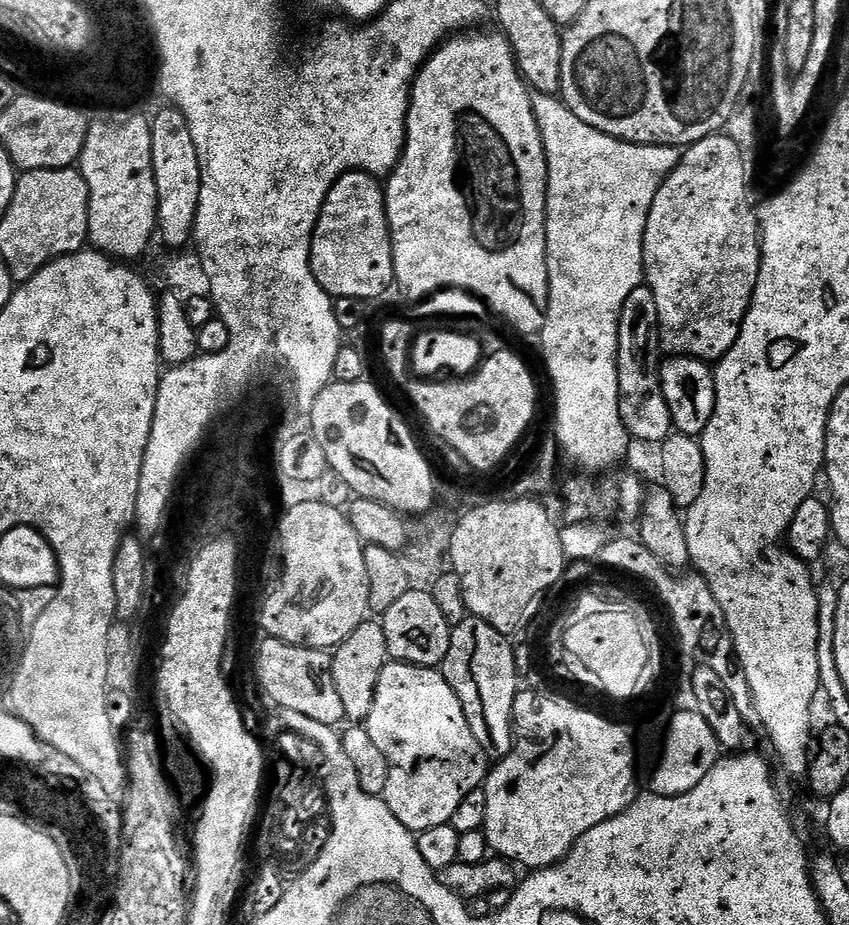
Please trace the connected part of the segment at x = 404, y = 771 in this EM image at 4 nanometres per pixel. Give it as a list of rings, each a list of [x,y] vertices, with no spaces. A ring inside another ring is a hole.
[[[385,664],[382,674],[378,674],[374,706],[370,706],[366,727],[370,739],[377,744],[378,750],[382,750],[388,763],[388,777],[382,799],[394,818],[398,818],[398,822],[402,822],[402,826],[406,826],[413,834],[451,824],[466,794],[477,791],[486,779],[484,751],[478,738],[474,738],[474,730],[470,730],[470,722],[466,722],[462,702],[458,702],[458,694],[454,694],[443,671],[419,668],[413,664]]]

